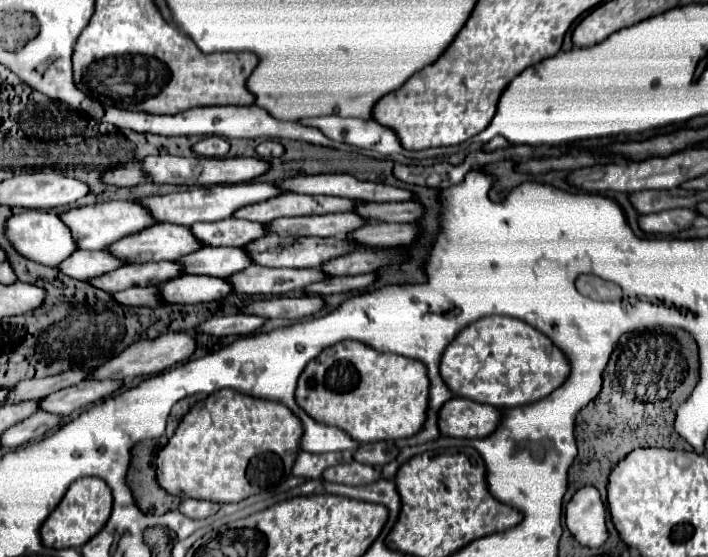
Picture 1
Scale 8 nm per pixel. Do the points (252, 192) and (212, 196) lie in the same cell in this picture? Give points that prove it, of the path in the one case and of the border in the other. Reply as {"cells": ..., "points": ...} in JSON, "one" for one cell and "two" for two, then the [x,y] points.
{"cells":"one","points":[[232,195]]}

